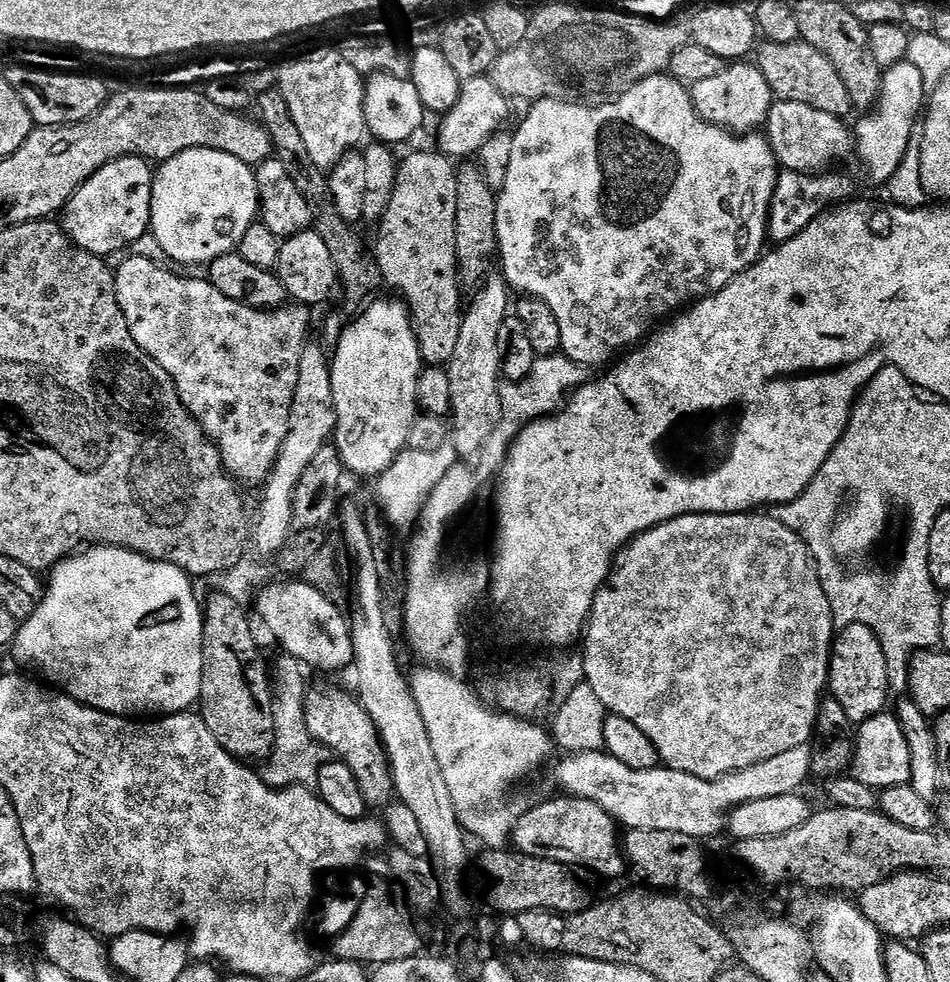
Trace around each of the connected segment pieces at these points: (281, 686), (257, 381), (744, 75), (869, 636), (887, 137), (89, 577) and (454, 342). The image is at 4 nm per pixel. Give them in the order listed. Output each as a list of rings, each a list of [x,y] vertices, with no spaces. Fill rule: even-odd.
[[[280,654],[276,660],[276,668],[274,664],[274,675],[270,680],[271,687],[274,689],[276,744],[272,748],[272,755],[263,765],[262,779],[271,788],[315,785],[318,770],[326,762],[325,749],[321,748],[320,743],[312,737],[306,726],[304,702],[299,688],[300,671],[302,671],[301,665],[293,656]]]
[[[144,256],[122,261],[114,275],[118,306],[122,306],[134,342],[170,374],[180,401],[220,451],[226,471],[241,485],[263,485],[272,473],[290,426],[298,386],[298,362],[309,339],[309,309],[304,306],[281,306],[271,310],[251,308],[234,302],[234,298],[226,298],[226,294],[214,290],[207,279],[187,280],[184,276],[175,276],[170,269]]]
[[[752,62],[729,63],[721,72],[714,74],[714,78],[705,78],[703,82],[691,85],[690,93],[694,106],[703,120],[737,134],[752,134],[763,129],[768,123],[768,114],[774,103],[770,82],[766,82],[762,70]]]
[[[846,624],[835,633],[832,642],[832,657],[828,663],[827,691],[830,693],[831,699],[837,700],[842,706],[842,710],[846,712],[846,718],[850,718],[850,722],[854,726],[866,722],[874,714],[885,711],[889,707],[890,689],[886,654],[882,650],[882,642],[878,642],[878,638],[874,634],[874,630],[870,630],[870,626]]]
[[[908,59],[887,68],[880,81],[878,107],[871,113],[872,128],[855,129],[854,132],[855,155],[860,155],[874,183],[887,185],[894,170],[898,170],[898,162],[902,162],[906,146],[910,146],[910,134],[918,127],[925,108],[926,89],[921,72]]]
[[[88,546],[71,556],[64,557],[55,568],[51,569],[46,580],[46,591],[40,600],[38,610],[29,620],[23,621],[16,629],[16,640],[10,645],[10,652],[16,655],[20,664],[33,668],[37,677],[43,678],[49,685],[55,686],[65,696],[74,698],[79,704],[90,706],[99,712],[109,712],[111,716],[129,718],[159,718],[174,716],[178,712],[188,712],[199,701],[202,690],[202,634],[204,633],[204,613],[201,601],[196,601],[196,592],[192,589],[193,581],[188,573],[178,566],[170,566],[161,560],[151,560],[128,548],[111,546]]]
[[[439,151],[416,152],[413,156],[408,156],[399,161],[397,167],[397,178],[394,182],[393,194],[390,195],[389,205],[386,206],[384,216],[378,223],[380,233],[376,236],[376,252],[374,248],[374,259],[376,265],[380,267],[380,279],[385,285],[389,284],[393,288],[393,293],[399,294],[404,303],[408,305],[408,311],[412,313],[412,329],[418,338],[418,350],[420,351],[421,361],[428,366],[447,366],[454,358],[454,349],[458,346],[458,334],[462,330],[464,312],[462,304],[460,308],[460,272],[457,270],[458,258],[456,257],[456,234],[454,232],[454,213],[458,211],[458,182],[456,181],[457,165],[449,157]]]

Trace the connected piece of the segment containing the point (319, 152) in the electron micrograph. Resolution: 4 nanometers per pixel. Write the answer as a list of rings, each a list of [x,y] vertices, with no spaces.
[[[324,48],[313,56],[304,56],[301,60],[292,60],[278,72],[278,91],[286,102],[286,110],[290,112],[298,134],[302,134],[302,143],[306,145],[306,154],[314,158],[320,168],[328,170],[347,152],[353,151],[356,144],[366,136],[364,127],[364,86],[365,81],[350,62],[346,62],[339,51],[331,52]]]

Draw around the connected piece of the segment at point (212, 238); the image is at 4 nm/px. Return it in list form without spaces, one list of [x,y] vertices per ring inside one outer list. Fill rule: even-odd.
[[[205,148],[186,150],[174,158],[163,161],[163,163],[155,169],[152,182],[152,226],[150,236],[151,239],[156,239],[157,246],[160,247],[170,259],[177,260],[180,264],[201,264],[201,266],[207,266],[211,264],[214,258],[239,249],[240,243],[242,242],[242,234],[246,234],[246,230],[248,230],[252,224],[257,223],[259,210],[260,195],[258,194],[258,184],[256,182],[256,173],[253,165],[247,164],[246,162],[238,162],[238,158],[234,158],[234,154],[222,154],[222,150],[206,150]]]

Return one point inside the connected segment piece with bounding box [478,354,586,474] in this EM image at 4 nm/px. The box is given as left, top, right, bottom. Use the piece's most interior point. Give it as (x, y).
(541, 393)

